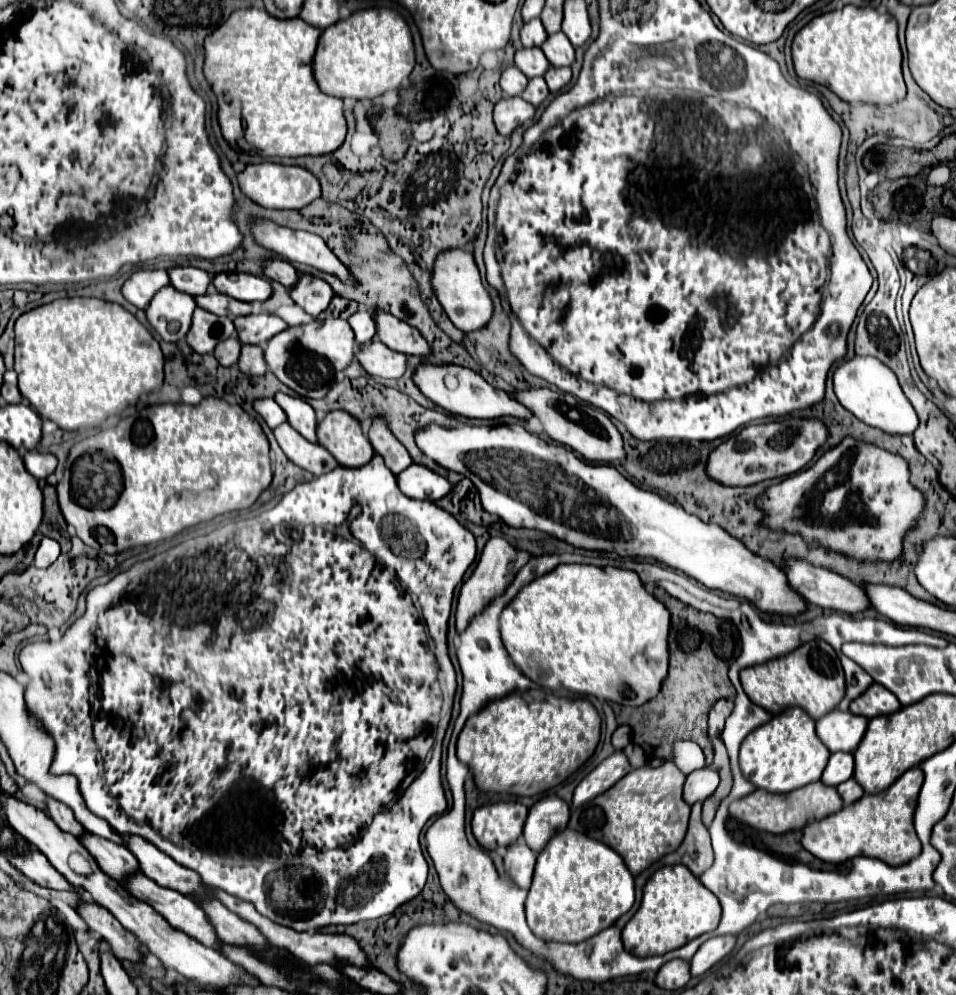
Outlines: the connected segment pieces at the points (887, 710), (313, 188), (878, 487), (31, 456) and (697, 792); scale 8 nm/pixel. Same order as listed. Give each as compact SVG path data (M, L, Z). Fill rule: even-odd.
M873 683L863 695L859 695L859 699L851 703L851 713L863 715L867 719L873 719L879 715L891 715L899 709L901 709L899 699L879 683Z
M277 163L247 165L245 171L237 175L237 181L241 191L251 201L269 209L303 209L317 197L321 197L319 179L311 171L297 165L277 165Z
M843 439L835 449L827 451L813 467L803 469L779 485L765 491L757 505L765 511L765 525L775 531L801 533L809 545L825 545L841 551L853 559L883 559L893 561L901 557L903 535L915 525L923 509L923 493L909 483L909 469L905 459L891 455L879 447L869 447L855 439Z
M31 450L23 455L25 467L27 471L35 477L35 479L45 479L47 475L51 475L57 467L57 457L45 451Z
M701 767L695 769L693 773L687 775L685 781L685 789L683 789L683 799L693 805L697 801L705 801L719 785L719 773L709 769L709 767Z

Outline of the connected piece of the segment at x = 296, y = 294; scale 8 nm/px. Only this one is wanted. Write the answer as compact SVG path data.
M301 275L299 277L299 287L295 291L289 291L291 299L305 309L311 317L319 317L323 311L329 309L335 293L333 289L319 277L313 275Z

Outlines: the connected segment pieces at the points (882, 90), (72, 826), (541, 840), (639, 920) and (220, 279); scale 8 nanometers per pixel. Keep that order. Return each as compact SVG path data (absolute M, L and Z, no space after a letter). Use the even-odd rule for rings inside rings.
M845 5L843 9L835 9L831 13L815 17L795 35L793 63L795 73L801 79L809 79L813 83L829 87L835 95L839 95L847 103L861 101L875 105L891 105L903 99L905 95L905 81L901 73L901 47L897 41L897 21L883 9Z
M47 799L47 809L49 809L49 817L57 823L57 827L61 831L67 831L67 833L75 835L77 839L87 833L85 827L75 819L75 815L71 813L71 809L67 805L63 805L63 803L55 801L55 799Z
M541 797L527 815L525 827L523 827L523 837L527 841L527 845L539 853L547 841L557 835L559 831L563 831L563 827L567 827L569 821L569 805L555 797Z
M667 865L653 873L643 887L643 901L639 911L623 927L623 945L637 957L663 955L677 949L691 939L713 931L721 919L719 899L681 865Z
M219 273L213 285L219 293L239 301L267 301L273 295L269 279L251 273Z

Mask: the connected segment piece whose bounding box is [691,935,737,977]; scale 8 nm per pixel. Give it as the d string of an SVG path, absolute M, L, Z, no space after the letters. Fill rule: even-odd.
M737 935L711 937L693 955L693 959L691 959L691 975L699 977L705 971L709 971L713 965L717 965L725 955L729 955L735 949L735 943L737 943Z

